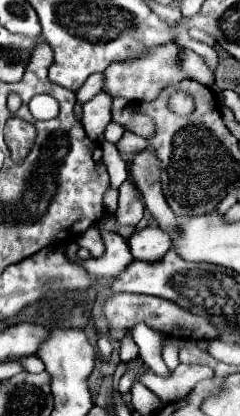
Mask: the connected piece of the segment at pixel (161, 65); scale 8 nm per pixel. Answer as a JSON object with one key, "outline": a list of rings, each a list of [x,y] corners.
{"outline":[[[165,43],[165,45],[157,45],[153,49],[147,49],[145,55],[141,55],[141,57],[111,63],[105,69],[103,91],[107,91],[111,97],[125,97],[125,99],[131,99],[137,103],[155,101],[165,87],[187,79],[187,75],[181,69],[181,51],[183,49],[177,43]]]}

